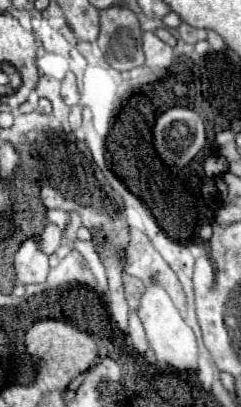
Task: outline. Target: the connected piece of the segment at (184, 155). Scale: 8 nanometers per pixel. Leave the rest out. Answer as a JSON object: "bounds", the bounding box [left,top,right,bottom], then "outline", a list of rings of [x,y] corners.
{"bounds":[155,107,205,165],"outline":[[[187,107],[167,109],[155,123],[155,149],[167,165],[187,165],[205,145],[201,117]]]}

